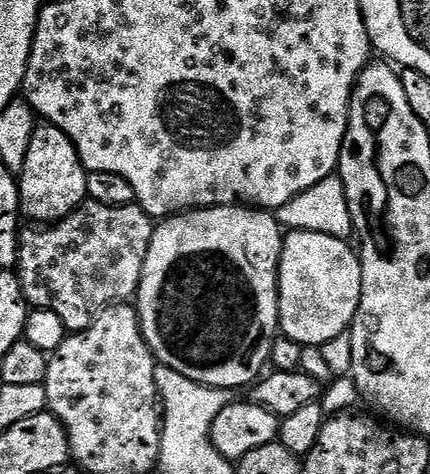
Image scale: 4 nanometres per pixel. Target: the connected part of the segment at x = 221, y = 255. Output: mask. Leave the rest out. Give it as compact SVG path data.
M245 205L232 207L199 207L169 216L155 226L154 236L148 245L148 257L144 261L144 273L138 286L136 306L138 319L142 322L142 332L150 351L161 366L176 369L192 381L202 383L205 387L249 388L267 370L272 345L280 334L278 326L278 266L282 256L284 228L269 210L255 209Z

